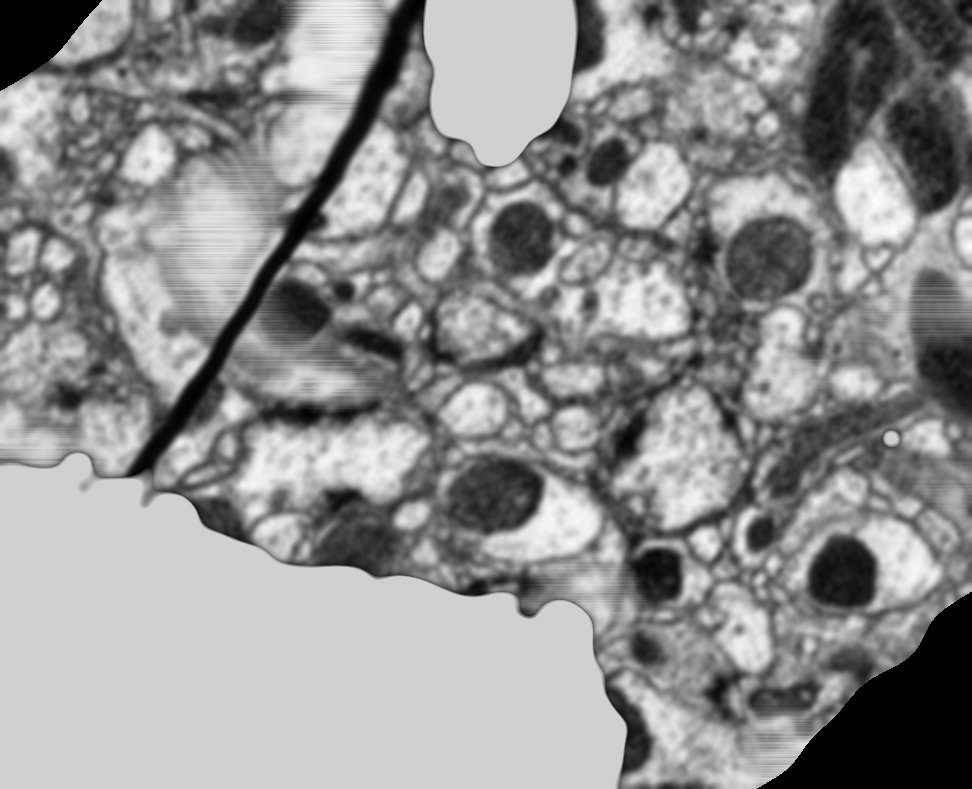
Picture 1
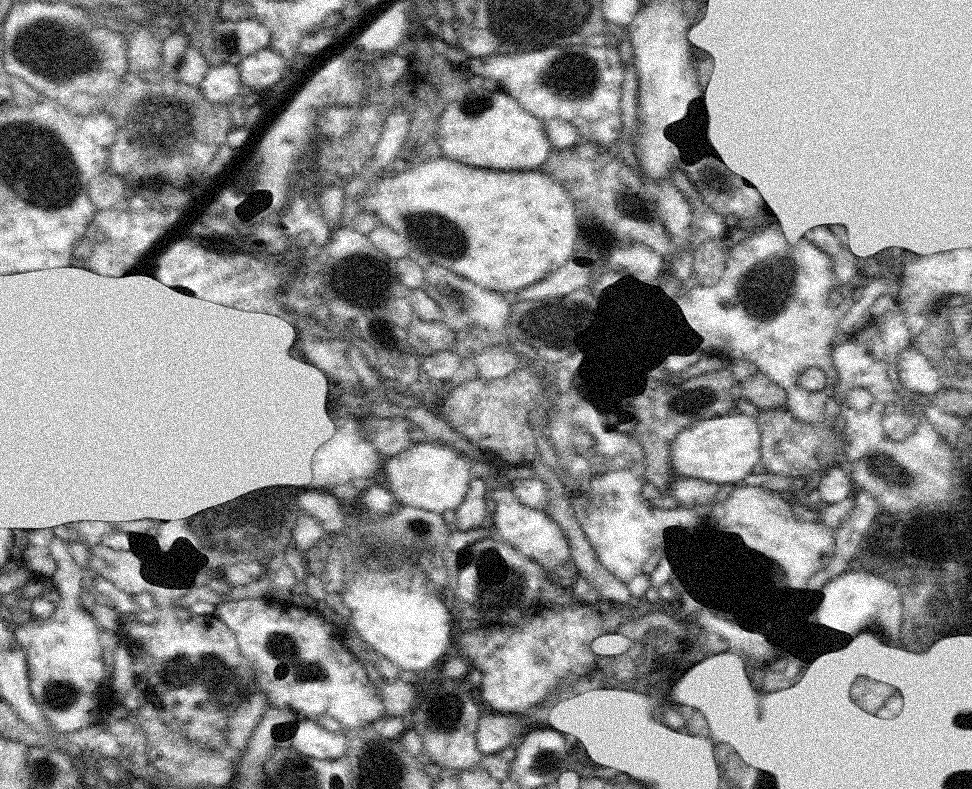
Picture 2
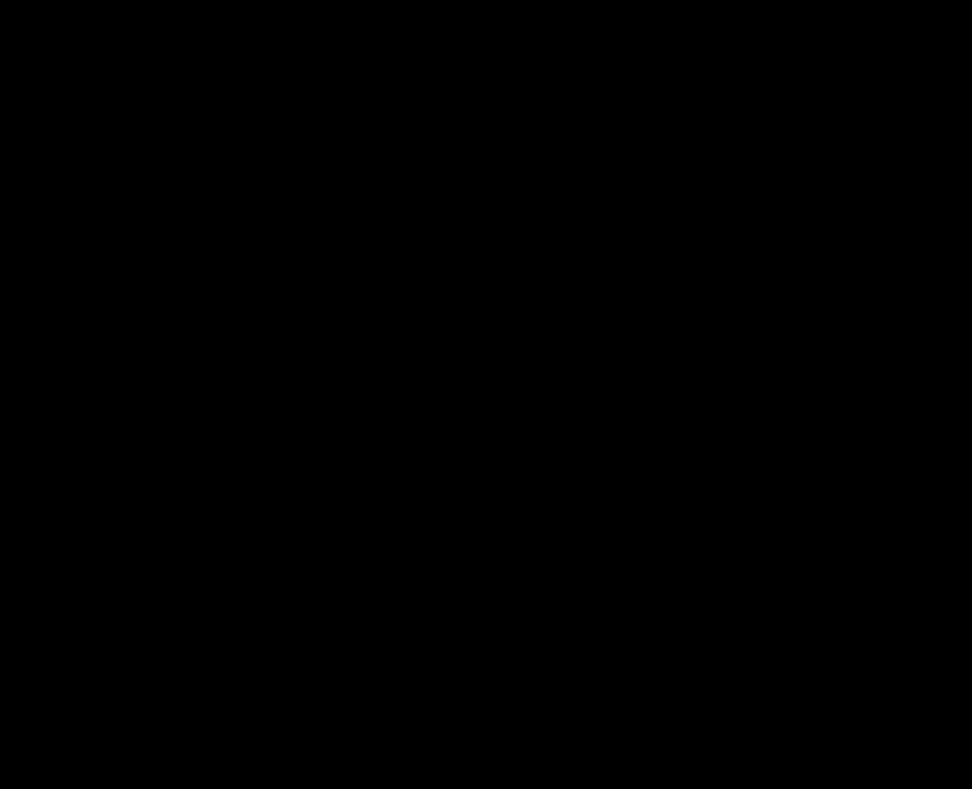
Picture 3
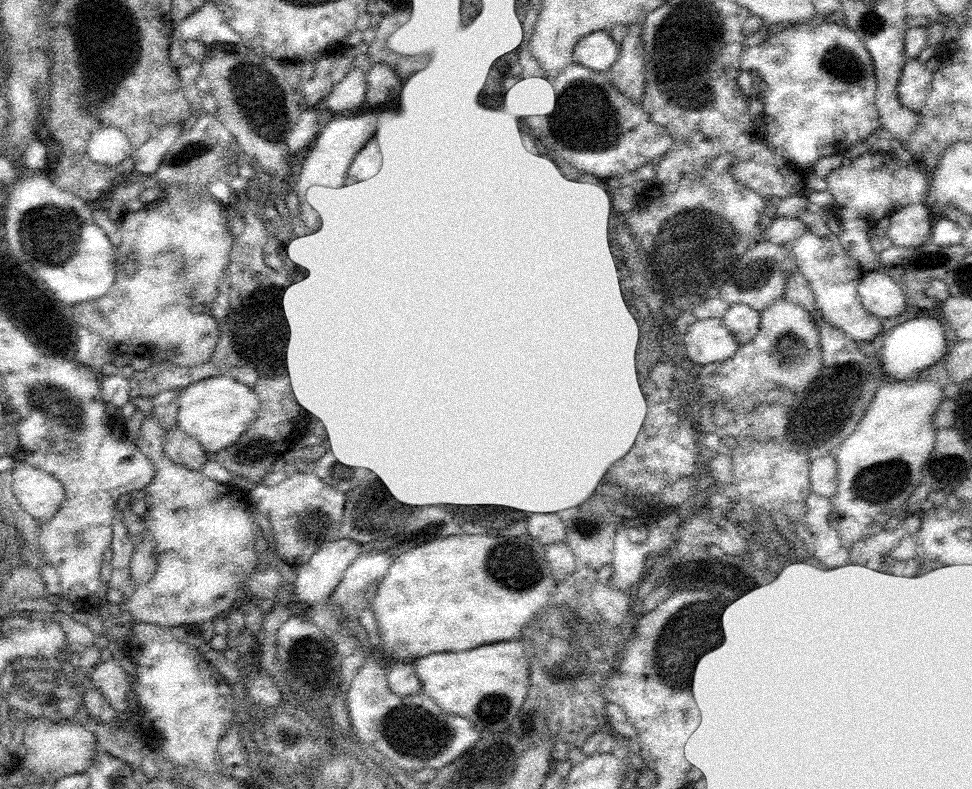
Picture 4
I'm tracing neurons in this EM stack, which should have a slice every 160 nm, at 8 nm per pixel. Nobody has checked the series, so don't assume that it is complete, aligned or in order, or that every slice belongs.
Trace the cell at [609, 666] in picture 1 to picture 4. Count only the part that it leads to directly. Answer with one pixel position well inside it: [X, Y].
[596, 50]

